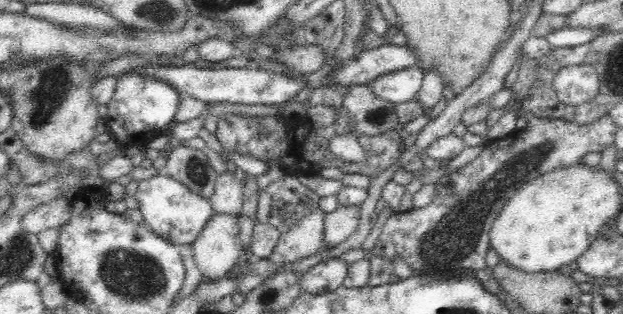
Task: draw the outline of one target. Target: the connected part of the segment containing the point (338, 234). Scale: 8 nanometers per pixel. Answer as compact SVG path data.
M361 204L352 206L340 205L334 212L326 213L325 222L325 245L331 249L348 240L360 222Z

